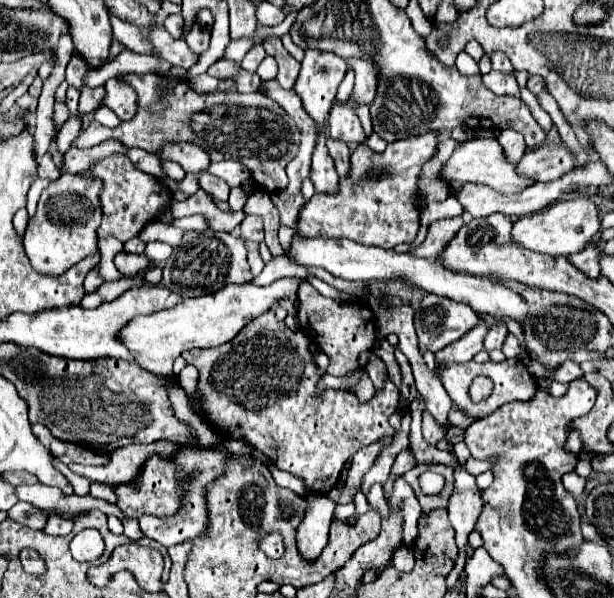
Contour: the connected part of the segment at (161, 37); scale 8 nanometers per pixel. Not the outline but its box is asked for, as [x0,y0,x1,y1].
[147,25,199,71]

